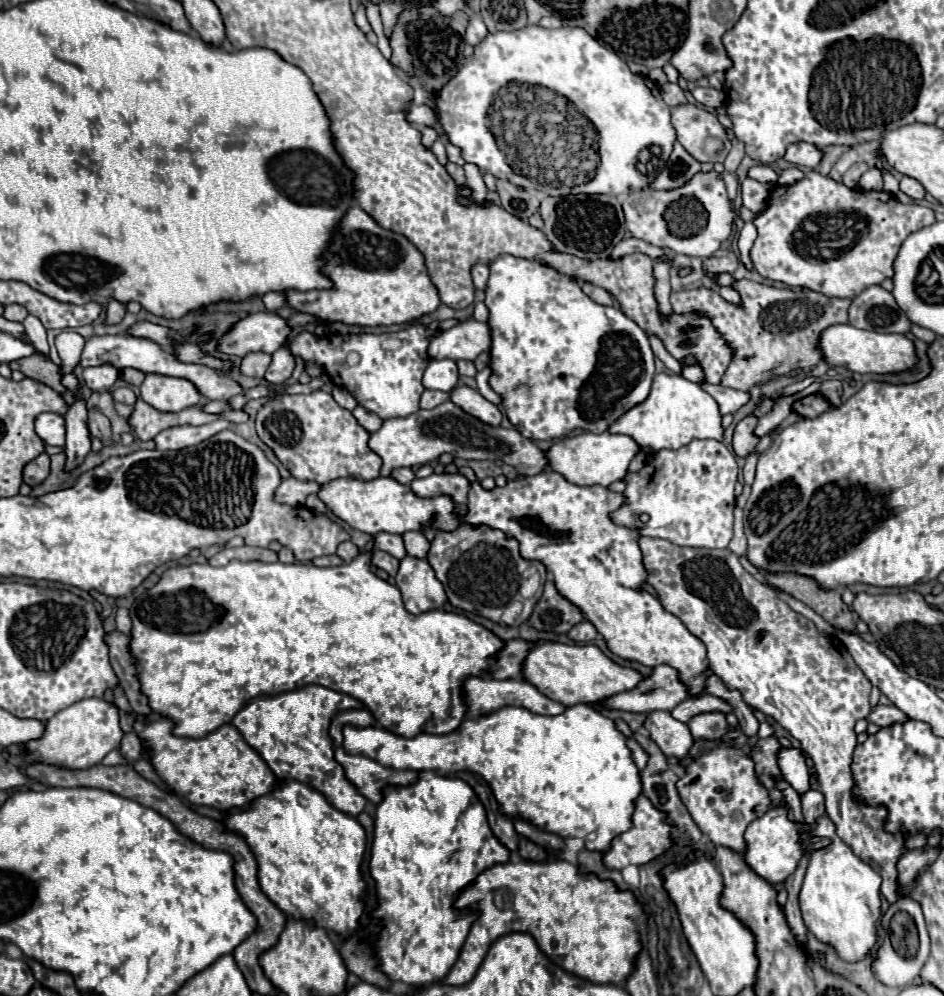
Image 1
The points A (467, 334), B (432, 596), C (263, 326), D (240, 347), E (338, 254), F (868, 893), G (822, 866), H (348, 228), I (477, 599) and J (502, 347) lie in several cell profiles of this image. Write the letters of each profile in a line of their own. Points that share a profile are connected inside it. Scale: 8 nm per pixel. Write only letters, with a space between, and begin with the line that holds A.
A
B
C D
E H
F G
I
J

